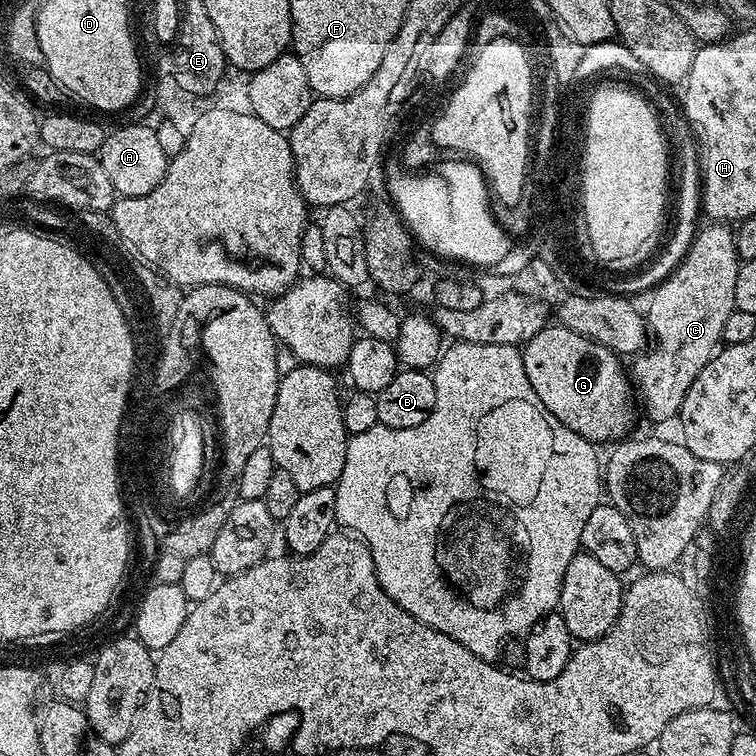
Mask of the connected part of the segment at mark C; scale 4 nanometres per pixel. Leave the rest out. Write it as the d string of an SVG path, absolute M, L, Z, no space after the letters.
M708 222L705 225L705 228L703 225L695 233L688 252L676 268L660 281L651 293L653 296L648 304L648 312L646 308L646 323L654 337L654 346L639 353L630 364L630 379L638 393L643 415L645 412L652 420L675 421L679 417L682 398L686 398L686 390L690 390L702 366L706 366L706 362L711 360L717 349L721 347L722 326L726 326L726 318L730 318L730 314L736 308L734 282L738 278L742 261L736 253L733 229L724 222Z

